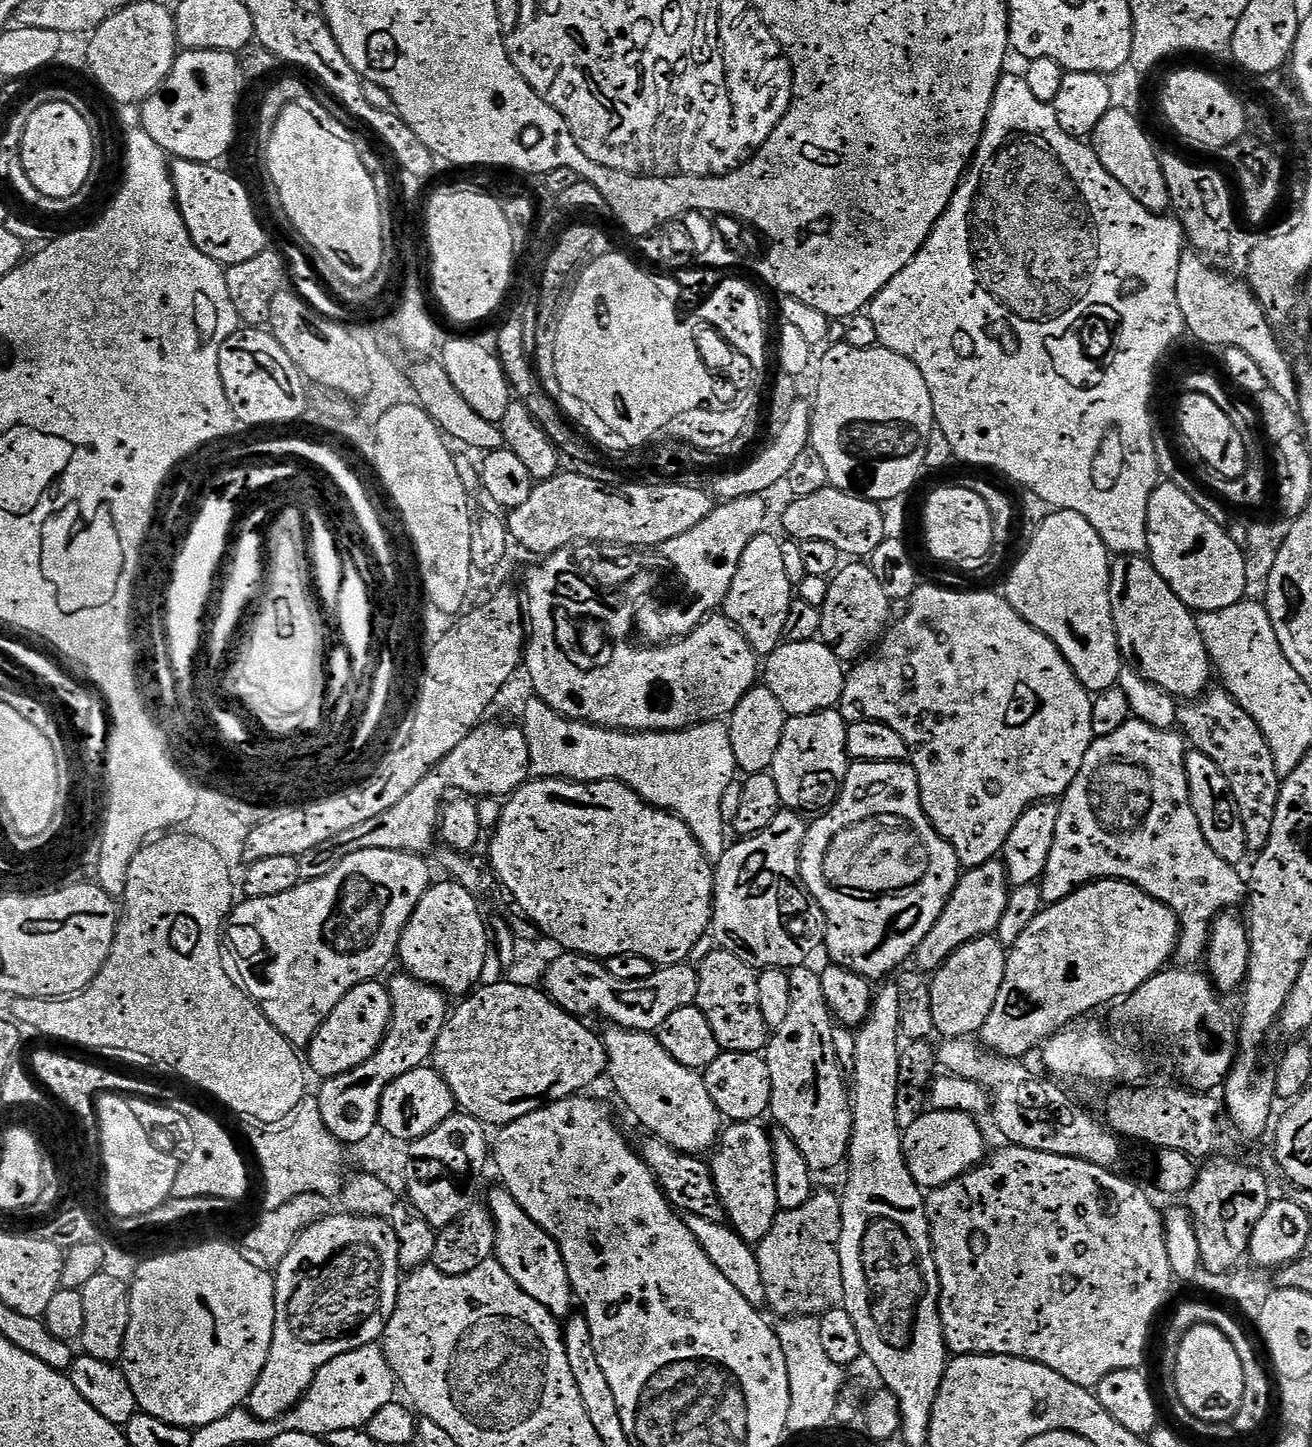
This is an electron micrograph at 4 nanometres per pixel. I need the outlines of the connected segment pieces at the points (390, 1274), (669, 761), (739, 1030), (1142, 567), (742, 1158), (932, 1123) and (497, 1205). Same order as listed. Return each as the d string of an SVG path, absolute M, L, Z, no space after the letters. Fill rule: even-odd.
M333 1214L315 1220L300 1234L286 1257L275 1265L276 1313L274 1338L266 1366L248 1395L246 1407L253 1416L265 1422L285 1416L308 1392L316 1372L338 1354L376 1344L383 1337L384 1327L394 1314L402 1283L398 1258L398 1238L391 1223L378 1216Z
M532 698L532 701L524 708L524 721L522 727L528 745L530 746L530 766L531 775L536 778L551 778L554 780L581 780L582 782L598 782L599 780L617 780L626 786L630 786L636 793L644 799L647 804L653 804L655 808L661 808L664 812L674 812L678 818L682 818L690 826L694 838L702 846L702 850L713 862L719 862L726 847L724 840L724 824L726 828L726 816L724 820L724 795L728 792L728 787L732 784L732 779L738 776L736 759L734 758L734 746L730 744L730 734L727 723L719 720L710 720L706 724L694 724L690 728L685 728L679 732L625 732L619 728L599 728L596 724L583 724L581 720L572 720L568 716L558 714L551 708L545 700Z
M715 950L698 964L698 994L695 1007L706 1014L718 1046L725 1052L763 1053L767 1049L770 1030L762 1018L762 1005L758 1002L758 972L732 952Z
M1132 558L1127 564L1128 569L1124 572L1124 593L1121 596L1119 593L1114 604L1116 636L1120 640L1121 649L1125 653L1132 652L1133 658L1140 663L1138 665L1140 675L1145 676L1151 684L1155 684L1169 696L1203 697L1213 683L1211 680L1212 676L1214 677L1214 665L1212 657L1208 655L1208 647L1204 645L1204 636L1200 633L1200 626L1193 609L1187 608L1182 598L1174 594L1166 578L1162 578L1162 574L1158 574L1158 570L1152 567L1151 559Z
M729 1123L720 1133L718 1147L711 1153L710 1167L724 1203L727 1223L735 1228L743 1240L759 1245L770 1234L781 1211L778 1190L774 1186L774 1154L772 1138L760 1129L759 1123Z
M928 1110L923 1113L914 1126L911 1126L909 1130L903 1133L904 1157L908 1160L910 1174L916 1179L921 1189L931 1190L940 1188L944 1184L949 1184L952 1180L957 1180L985 1159L984 1136L980 1133L980 1128L976 1124L979 1123L966 1112Z
M496 1186L496 1189L489 1194L486 1207L496 1224L494 1258L502 1266L502 1270L506 1270L506 1274L510 1274L510 1278L514 1278L514 1282L518 1282L518 1286L526 1290L530 1298L534 1298L534 1302L542 1302L542 1306L546 1306L546 1310L550 1310L553 1316L567 1318L573 1315L572 1283L568 1277L566 1262L556 1245L556 1239L538 1227L503 1186Z

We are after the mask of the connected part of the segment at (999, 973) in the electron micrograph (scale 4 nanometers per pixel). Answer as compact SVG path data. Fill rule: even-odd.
M995 935L979 936L974 942L959 948L930 980L935 1031L944 1038L975 1037L998 1002L1006 973L1008 952Z

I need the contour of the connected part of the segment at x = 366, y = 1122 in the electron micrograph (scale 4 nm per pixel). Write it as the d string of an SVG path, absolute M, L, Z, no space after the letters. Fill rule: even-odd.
M407 974L399 975L392 981L387 981L386 984L392 1003L392 1021L388 1024L388 1032L384 1035L384 1040L378 1046L378 1050L370 1058L366 1058L366 1062L362 1062L362 1066L358 1066L346 1074L327 1077L321 1083L324 1085L321 1086L320 1092L318 1091L316 1096L318 1106L322 1110L322 1122L326 1122L326 1130L330 1130L330 1134L334 1134L334 1138L338 1138L345 1146L351 1146L351 1144L359 1146L366 1138L370 1138L370 1134L380 1122L382 1094L386 1094L389 1086L398 1078L402 1078L402 1074L415 1068L423 1068L429 1063L438 1034L450 1015L449 997L439 988Z

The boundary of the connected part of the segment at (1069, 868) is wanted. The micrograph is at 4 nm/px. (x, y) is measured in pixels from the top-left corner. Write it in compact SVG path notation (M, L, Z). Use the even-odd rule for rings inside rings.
M1130 718L1122 730L1093 739L1078 778L1069 786L1059 805L1054 846L1050 862L1046 862L1041 889L1048 904L1057 904L1093 880L1125 880L1137 884L1143 892L1176 912L1180 919L1180 942L1175 959L1181 965L1196 966L1199 960L1201 963L1205 959L1213 921L1221 913L1235 909L1235 904L1243 900L1245 903L1250 888L1233 865L1214 854L1206 842L1206 834L1202 834L1188 789L1185 737L1177 732Z

